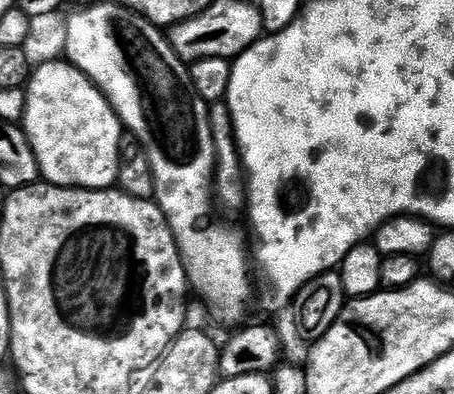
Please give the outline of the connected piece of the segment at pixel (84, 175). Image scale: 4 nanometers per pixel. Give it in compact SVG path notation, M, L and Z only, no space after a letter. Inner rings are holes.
M70 61L47 62L34 67L25 87L27 107L23 113L21 129L27 133L35 153L40 175L52 186L73 186L81 190L105 190L119 181L119 141L125 138L125 126L108 95L104 94L90 78L72 66Z

